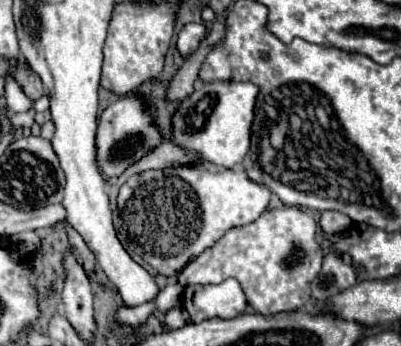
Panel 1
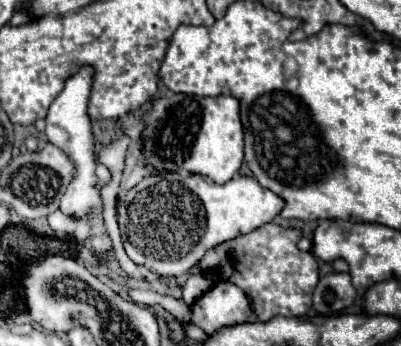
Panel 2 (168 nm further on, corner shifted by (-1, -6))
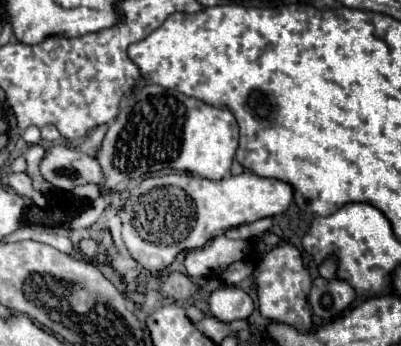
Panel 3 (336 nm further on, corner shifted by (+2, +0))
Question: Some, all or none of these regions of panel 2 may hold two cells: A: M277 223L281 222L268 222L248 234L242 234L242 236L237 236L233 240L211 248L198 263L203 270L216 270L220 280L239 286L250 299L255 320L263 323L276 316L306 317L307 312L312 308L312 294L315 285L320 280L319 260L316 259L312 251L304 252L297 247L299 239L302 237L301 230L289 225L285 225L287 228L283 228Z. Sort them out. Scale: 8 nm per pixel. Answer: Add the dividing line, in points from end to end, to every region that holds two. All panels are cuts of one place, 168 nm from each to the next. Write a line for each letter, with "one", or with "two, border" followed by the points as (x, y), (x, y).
A: one

